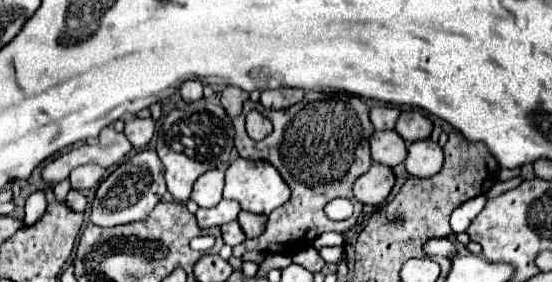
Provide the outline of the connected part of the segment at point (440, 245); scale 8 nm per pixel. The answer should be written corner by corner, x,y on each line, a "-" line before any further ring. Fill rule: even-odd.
430,239
426,245
424,245
424,251
426,255
434,257
434,255
444,255
448,259
454,259
456,257
456,247
452,245
452,241
448,239

